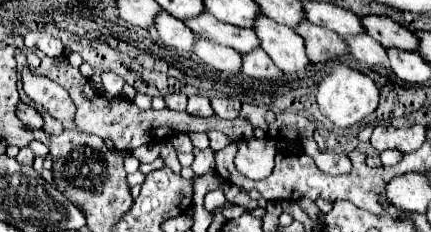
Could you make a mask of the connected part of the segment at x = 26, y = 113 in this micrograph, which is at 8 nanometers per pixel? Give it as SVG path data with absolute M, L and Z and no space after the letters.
M18 102L18 108L16 108L16 116L28 126L28 128L42 128L42 116L28 104L24 102Z

